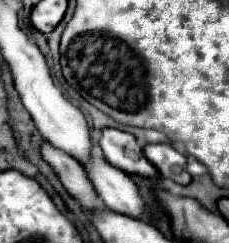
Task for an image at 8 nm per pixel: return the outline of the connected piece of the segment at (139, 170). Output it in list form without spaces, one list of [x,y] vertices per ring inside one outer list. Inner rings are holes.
[[[104,128],[100,136],[100,148],[104,152],[104,158],[126,174],[136,174],[144,178],[158,174],[154,164],[150,164],[142,154],[142,146],[128,132],[116,128]]]

